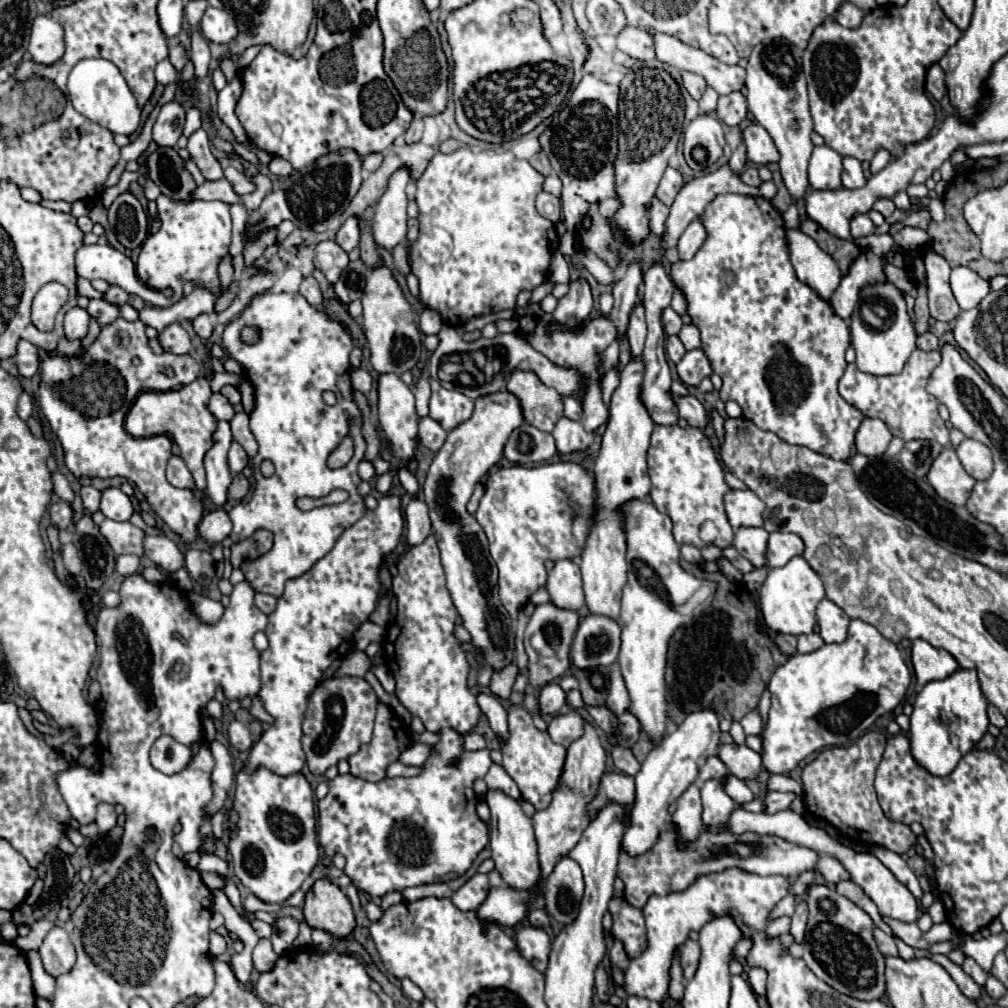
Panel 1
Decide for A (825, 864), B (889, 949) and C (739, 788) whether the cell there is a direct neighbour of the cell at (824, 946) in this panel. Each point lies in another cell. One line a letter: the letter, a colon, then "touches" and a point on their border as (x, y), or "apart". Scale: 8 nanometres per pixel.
A: touches (826, 883)
B: touches (876, 943)
C: apart

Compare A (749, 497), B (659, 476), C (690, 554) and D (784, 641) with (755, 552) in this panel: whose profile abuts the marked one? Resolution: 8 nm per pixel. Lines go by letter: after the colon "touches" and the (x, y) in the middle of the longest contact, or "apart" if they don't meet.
A: touches (748, 526)
B: touches (733, 537)
C: apart
D: apart

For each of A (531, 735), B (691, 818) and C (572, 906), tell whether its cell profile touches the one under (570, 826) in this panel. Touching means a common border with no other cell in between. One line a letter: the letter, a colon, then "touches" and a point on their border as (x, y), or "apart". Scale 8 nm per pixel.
A: touches (558, 782)
B: apart
C: touches (555, 865)

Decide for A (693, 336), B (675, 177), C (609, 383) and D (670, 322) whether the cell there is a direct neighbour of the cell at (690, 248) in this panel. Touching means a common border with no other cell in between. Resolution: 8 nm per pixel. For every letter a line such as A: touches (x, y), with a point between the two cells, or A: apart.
A: apart
B: apart
C: apart
D: apart

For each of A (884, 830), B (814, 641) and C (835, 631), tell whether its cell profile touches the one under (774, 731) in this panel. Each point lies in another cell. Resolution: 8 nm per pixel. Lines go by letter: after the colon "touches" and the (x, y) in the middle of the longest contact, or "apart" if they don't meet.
A: touches (843, 744)
B: touches (810, 651)
C: touches (845, 636)

